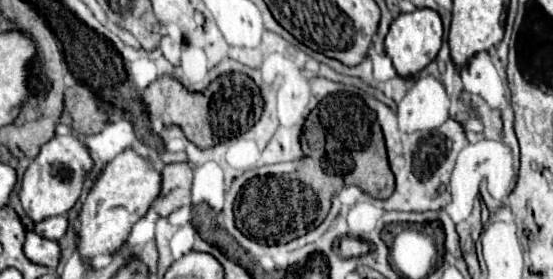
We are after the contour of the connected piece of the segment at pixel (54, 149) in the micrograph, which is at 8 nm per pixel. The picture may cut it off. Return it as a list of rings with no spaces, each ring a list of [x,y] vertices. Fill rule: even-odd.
[[[67,133],[61,137],[51,139],[41,147],[41,153],[31,161],[27,171],[23,173],[21,179],[21,189],[19,189],[19,201],[27,213],[27,217],[33,223],[39,223],[47,217],[63,215],[67,213],[79,199],[83,181],[87,173],[91,171],[91,157],[89,149],[81,145],[81,137]]]

